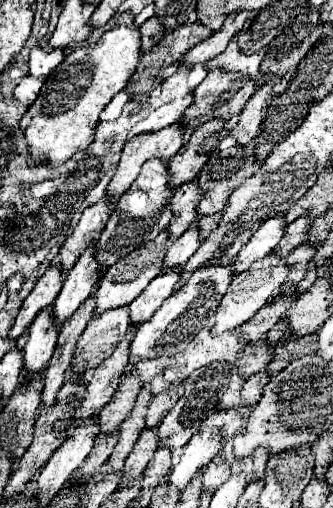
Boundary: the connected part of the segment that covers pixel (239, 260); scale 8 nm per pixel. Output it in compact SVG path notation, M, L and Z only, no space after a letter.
M277 214L273 220L265 220L261 224L261 228L255 232L255 238L249 238L249 242L235 256L235 260L231 264L231 270L235 272L235 276L239 272L247 270L253 262L257 262L263 256L267 256L279 244L283 232L285 232L283 214Z

